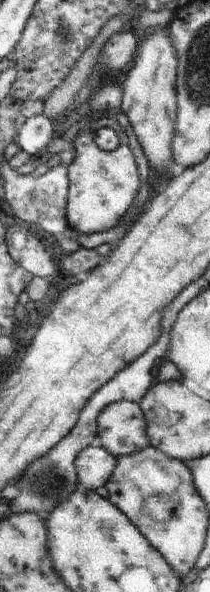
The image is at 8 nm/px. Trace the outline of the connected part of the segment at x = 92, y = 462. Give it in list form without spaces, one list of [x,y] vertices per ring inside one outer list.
[[[101,445],[82,449],[74,461],[81,488],[95,491],[98,487],[104,487],[116,467],[116,462],[117,457]]]

